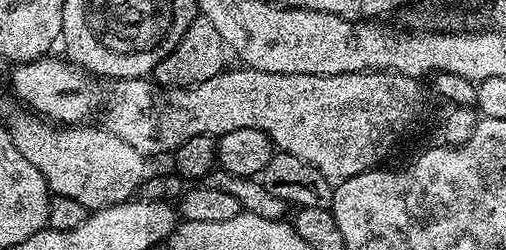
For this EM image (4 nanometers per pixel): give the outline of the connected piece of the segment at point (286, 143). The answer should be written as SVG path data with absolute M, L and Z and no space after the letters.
M233 67L227 68L220 75L216 75L212 79L208 79L204 83L194 85L190 89L163 89L161 85L150 79L141 77L127 77L118 79L113 82L114 85L110 89L110 98L105 98L104 113L106 109L105 128L110 129L116 135L120 135L120 139L124 139L124 143L129 143L131 147L136 147L136 151L140 151L144 155L150 153L166 153L173 154L174 150L179 149L188 139L192 139L196 135L221 135L228 131L240 131L240 127L256 127L256 131L264 131L264 135L268 135L274 140L275 146L281 152L288 155L296 155L296 159L304 159L304 163L312 163L312 167L316 167L316 171L320 171L320 175L324 175L330 182L337 183L360 175L364 171L375 168L390 152L394 149L394 144L413 127L418 121L418 116L422 113L422 108L426 105L426 97L422 94L419 78L409 77L408 75L400 75L399 73L388 73L385 71L375 71L373 73L345 73L344 75L276 75L268 71L260 71L249 67Z

